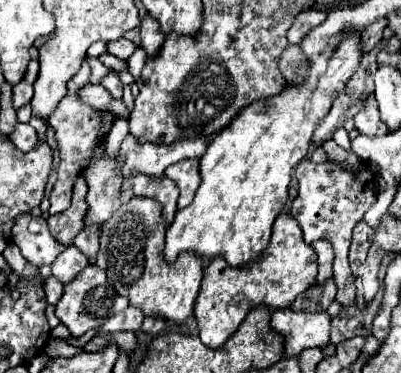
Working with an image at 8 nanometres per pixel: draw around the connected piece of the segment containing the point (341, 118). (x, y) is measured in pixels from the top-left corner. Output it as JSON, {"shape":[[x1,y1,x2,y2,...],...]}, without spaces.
{"shape":[[385,41,379,43,371,53,363,55,359,69,349,79,349,83,341,91,341,95,337,95,337,99,333,101,333,107,331,107,329,115,317,125,317,129,313,133,313,143,323,145,327,139,333,137,333,133,339,127,343,127,343,123,347,119,353,119,361,111,367,95,373,93,373,73,377,71,375,57,381,49,385,49]]}

